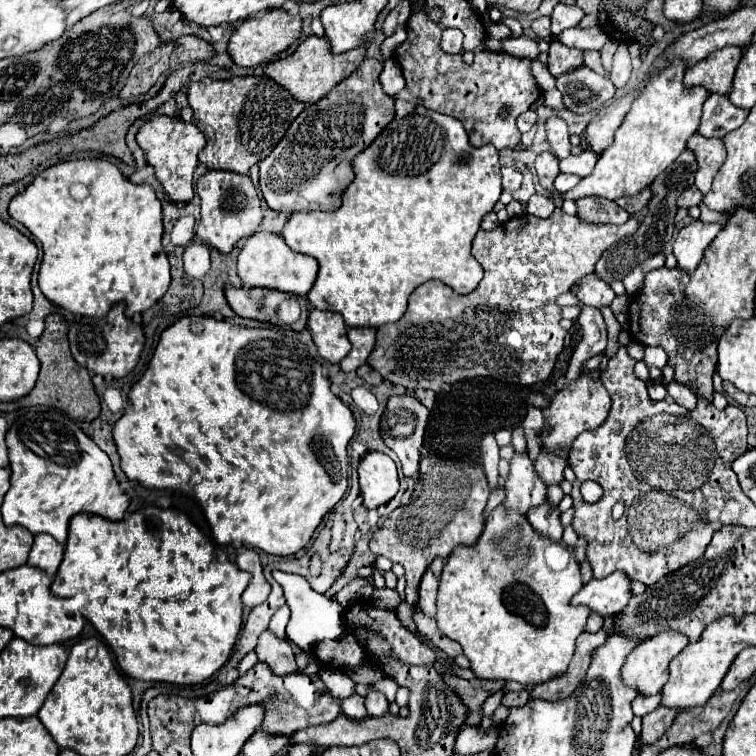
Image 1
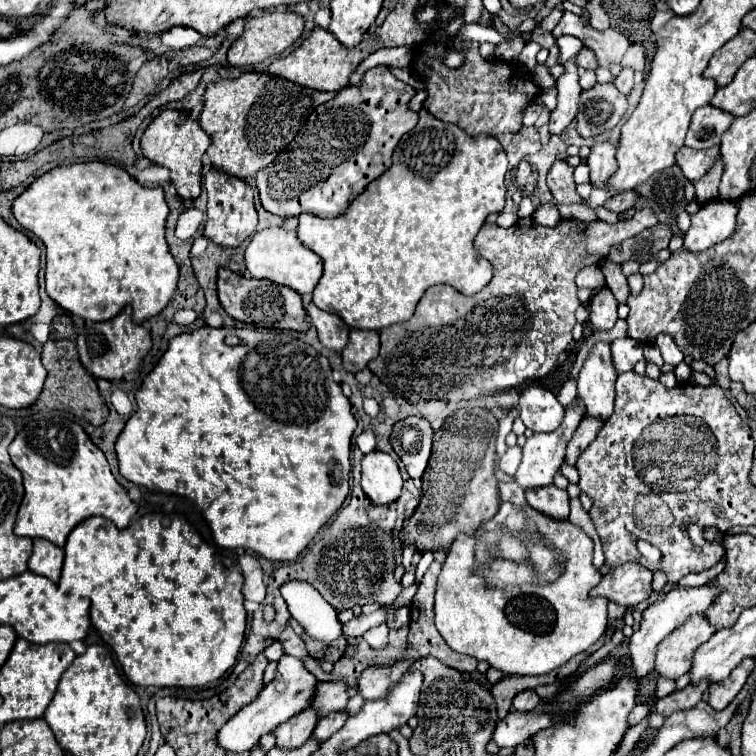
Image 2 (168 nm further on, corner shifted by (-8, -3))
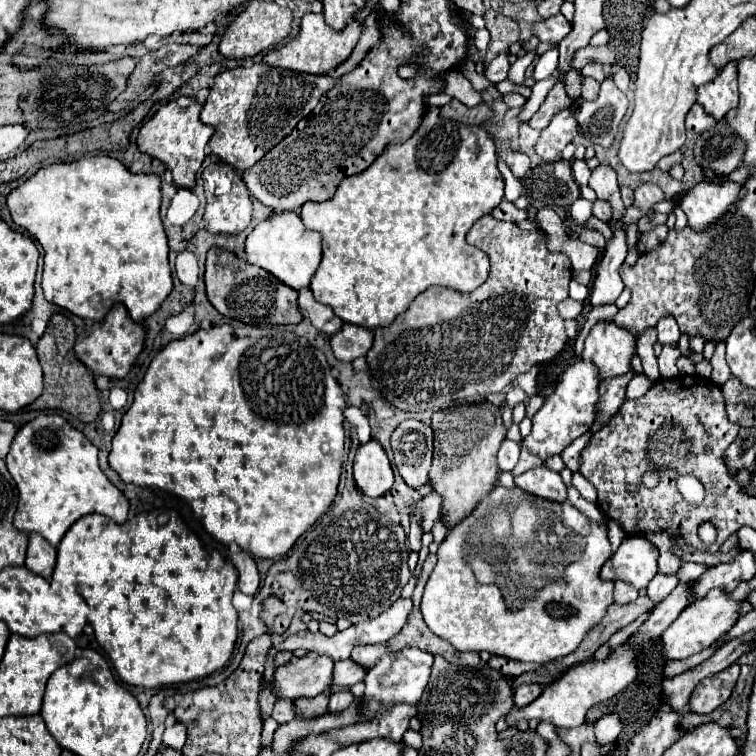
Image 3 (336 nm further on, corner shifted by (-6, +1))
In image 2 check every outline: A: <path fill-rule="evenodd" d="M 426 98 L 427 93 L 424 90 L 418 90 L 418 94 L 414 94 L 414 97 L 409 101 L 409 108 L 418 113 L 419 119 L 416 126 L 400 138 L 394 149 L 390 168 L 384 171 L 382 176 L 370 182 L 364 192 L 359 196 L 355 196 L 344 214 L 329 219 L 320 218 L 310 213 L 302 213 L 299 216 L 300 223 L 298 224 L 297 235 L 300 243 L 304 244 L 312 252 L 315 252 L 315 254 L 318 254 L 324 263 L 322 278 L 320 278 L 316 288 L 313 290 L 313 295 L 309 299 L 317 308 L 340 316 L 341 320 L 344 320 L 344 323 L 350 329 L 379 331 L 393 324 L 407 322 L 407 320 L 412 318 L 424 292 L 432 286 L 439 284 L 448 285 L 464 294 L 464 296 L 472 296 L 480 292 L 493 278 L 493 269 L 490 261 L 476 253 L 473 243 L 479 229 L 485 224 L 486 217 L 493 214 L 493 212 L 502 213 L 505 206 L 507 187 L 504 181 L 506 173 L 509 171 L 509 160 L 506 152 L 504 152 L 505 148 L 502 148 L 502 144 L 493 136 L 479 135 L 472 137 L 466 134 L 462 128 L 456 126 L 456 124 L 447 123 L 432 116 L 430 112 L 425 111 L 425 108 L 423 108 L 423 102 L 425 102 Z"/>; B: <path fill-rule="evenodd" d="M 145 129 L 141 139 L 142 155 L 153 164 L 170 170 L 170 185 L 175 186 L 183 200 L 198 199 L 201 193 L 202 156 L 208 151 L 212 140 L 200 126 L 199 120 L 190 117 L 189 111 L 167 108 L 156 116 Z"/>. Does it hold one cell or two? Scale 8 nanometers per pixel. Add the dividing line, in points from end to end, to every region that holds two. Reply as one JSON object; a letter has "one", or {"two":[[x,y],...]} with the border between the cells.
{"A":"one","B":"one"}

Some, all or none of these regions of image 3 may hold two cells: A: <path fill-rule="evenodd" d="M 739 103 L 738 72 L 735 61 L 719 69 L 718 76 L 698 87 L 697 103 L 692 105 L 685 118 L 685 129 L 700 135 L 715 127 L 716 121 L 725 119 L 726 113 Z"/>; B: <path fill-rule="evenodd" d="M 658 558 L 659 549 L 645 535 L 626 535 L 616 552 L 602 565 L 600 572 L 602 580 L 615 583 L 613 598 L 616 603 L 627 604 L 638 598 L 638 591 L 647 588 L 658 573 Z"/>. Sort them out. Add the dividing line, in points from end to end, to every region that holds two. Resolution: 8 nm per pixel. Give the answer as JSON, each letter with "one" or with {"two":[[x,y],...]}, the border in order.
{"A":{"two":[[697,102],[707,113],[717,120]]},"B":{"two":[[614,582],[625,580],[638,590]]}}

